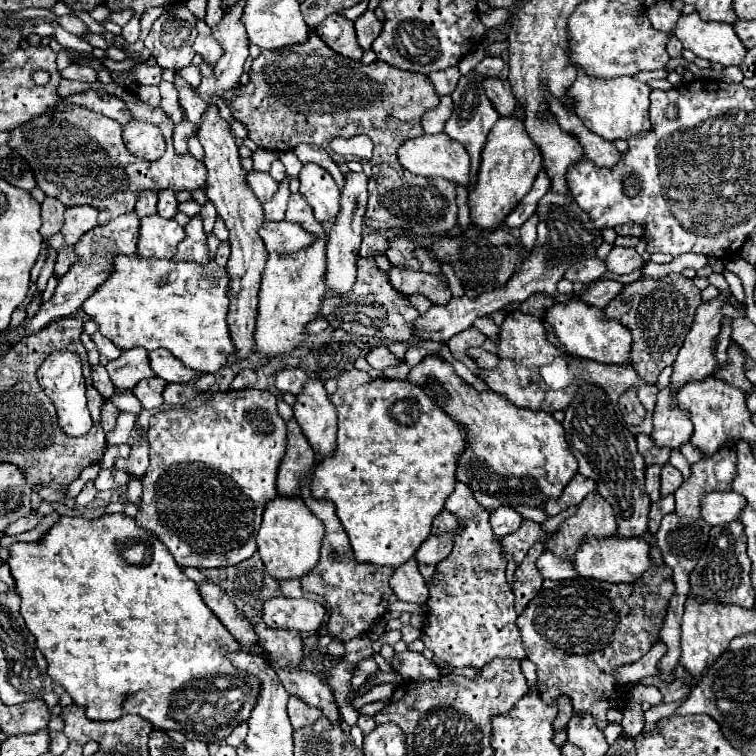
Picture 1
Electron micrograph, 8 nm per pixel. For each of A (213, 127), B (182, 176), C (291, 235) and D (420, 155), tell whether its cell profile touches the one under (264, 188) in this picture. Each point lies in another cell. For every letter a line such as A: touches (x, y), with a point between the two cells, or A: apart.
A: touches (251, 189)
B: apart
C: apart
D: apart

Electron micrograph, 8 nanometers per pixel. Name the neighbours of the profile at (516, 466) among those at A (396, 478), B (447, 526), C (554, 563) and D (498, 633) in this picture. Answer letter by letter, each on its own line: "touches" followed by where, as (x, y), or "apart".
A: touches (459, 456)
B: apart
C: apart
D: touches (473, 495)

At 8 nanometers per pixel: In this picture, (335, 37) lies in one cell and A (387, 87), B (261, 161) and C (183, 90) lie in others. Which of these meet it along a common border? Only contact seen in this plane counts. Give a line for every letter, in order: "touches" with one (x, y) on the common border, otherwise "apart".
A: touches (332, 48)
B: apart
C: apart

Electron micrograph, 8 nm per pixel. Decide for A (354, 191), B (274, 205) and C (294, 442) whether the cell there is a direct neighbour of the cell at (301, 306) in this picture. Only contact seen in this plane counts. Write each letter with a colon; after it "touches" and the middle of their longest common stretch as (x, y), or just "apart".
A: touches (325, 262)
B: touches (286, 210)
C: apart

